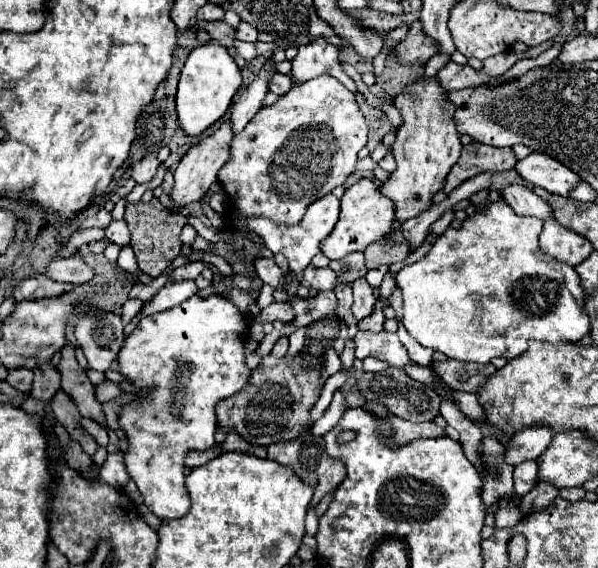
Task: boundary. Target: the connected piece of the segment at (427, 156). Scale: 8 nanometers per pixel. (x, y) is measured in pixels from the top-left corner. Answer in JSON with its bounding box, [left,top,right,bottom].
[380,77,462,229]

